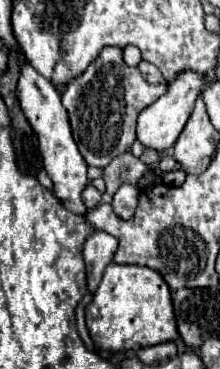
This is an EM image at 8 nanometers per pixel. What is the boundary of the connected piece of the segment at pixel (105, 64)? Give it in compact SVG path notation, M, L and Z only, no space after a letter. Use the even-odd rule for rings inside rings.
M103 47L99 57L75 77L61 93L63 107L69 111L73 139L87 161L93 167L107 167L113 157L131 151L135 141L135 121L139 113L157 101L167 91L167 85L151 85L143 79L137 67L129 67L123 61L121 47Z

